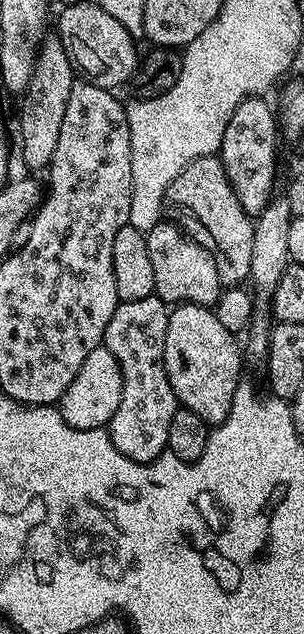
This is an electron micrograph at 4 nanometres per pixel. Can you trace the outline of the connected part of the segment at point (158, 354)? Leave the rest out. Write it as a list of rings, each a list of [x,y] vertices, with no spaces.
[[[158,296],[136,298],[136,302],[123,300],[106,331],[104,346],[120,362],[124,378],[120,406],[116,406],[116,414],[112,414],[108,425],[110,441],[120,454],[141,464],[150,464],[167,451],[168,426],[172,426],[172,414],[180,406],[164,366],[164,338],[171,319],[171,309]]]

